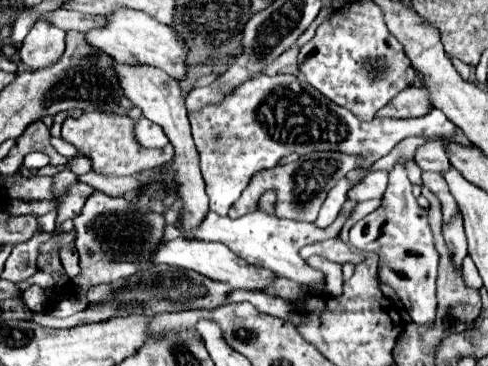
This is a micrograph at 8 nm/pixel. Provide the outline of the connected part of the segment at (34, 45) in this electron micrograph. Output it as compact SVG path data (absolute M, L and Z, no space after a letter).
M39 19L25 37L19 53L29 69L41 69L57 63L65 51L65 31L47 19Z

